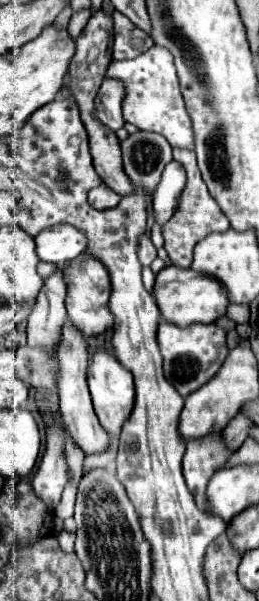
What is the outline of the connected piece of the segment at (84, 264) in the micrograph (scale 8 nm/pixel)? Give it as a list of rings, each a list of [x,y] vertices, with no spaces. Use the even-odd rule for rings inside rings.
[[[81,253],[81,257],[75,257],[73,261],[67,261],[63,265],[63,277],[65,277],[65,285],[67,285],[65,307],[67,307],[69,321],[73,321],[81,331],[85,331],[87,337],[101,335],[107,329],[111,329],[115,317],[109,311],[111,279],[109,279],[107,267],[99,259],[93,259],[91,255]]]

